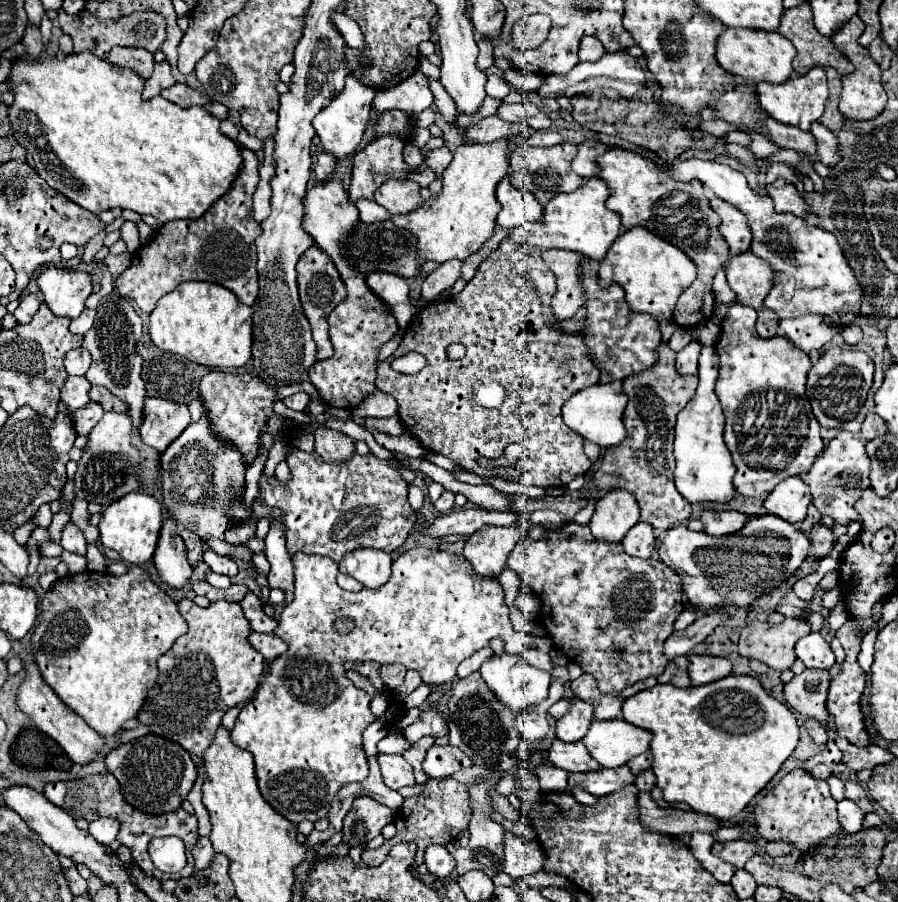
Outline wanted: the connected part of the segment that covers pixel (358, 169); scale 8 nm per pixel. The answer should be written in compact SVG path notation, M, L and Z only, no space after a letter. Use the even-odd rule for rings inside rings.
M385 134L371 140L353 156L353 176L349 186L351 202L373 198L373 192L389 178L407 178L407 162L403 160L405 140L397 134Z

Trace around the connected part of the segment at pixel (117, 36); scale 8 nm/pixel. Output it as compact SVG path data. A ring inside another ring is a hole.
M63 8L59 10L59 22L61 30L73 38L73 52L91 50L93 54L107 58L113 46L133 46L133 48L145 48L149 52L155 52L163 46L167 32L165 32L165 18L159 12L147 10L147 12L133 12L129 16L123 16L119 22L97 22L87 10L81 10L77 14L65 14Z

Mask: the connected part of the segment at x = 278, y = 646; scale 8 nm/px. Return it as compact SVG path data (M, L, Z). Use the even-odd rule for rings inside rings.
M251 632L249 642L265 658L267 664L271 664L277 656L281 656L281 652L285 652L285 642L281 642L281 638L277 638L275 634Z

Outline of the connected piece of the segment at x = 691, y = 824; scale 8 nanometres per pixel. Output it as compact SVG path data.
M641 792L637 798L639 822L647 830L663 834L693 834L693 832L713 832L719 828L715 818L697 812L683 812L679 808L659 808L651 800L651 792Z

